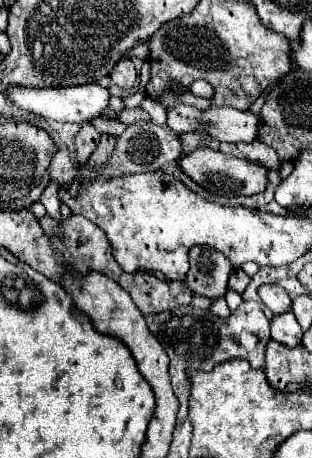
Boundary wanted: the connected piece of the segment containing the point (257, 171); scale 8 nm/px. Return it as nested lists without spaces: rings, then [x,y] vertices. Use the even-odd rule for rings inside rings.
[[[197,148],[195,152],[179,158],[179,166],[199,186],[207,188],[217,196],[253,196],[253,194],[261,194],[267,188],[267,168],[263,164],[243,160],[231,154],[223,154],[211,148]]]

